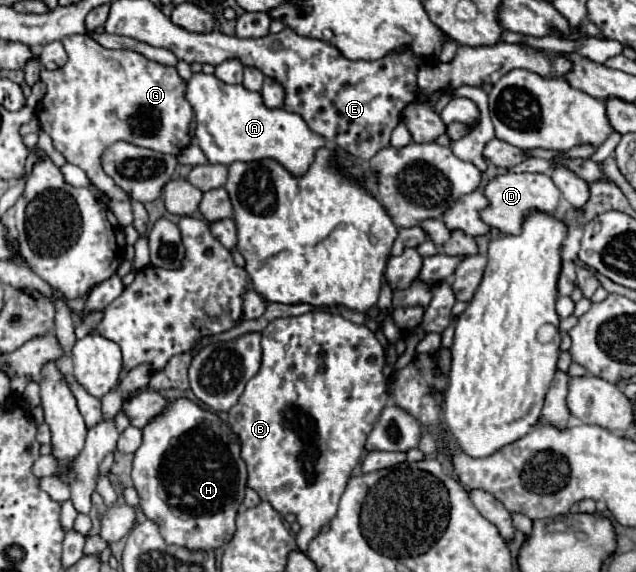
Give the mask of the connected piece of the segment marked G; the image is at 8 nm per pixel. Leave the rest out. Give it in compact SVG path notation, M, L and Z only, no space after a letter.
M86 34L66 36L62 44L68 52L68 62L60 70L44 70L40 74L40 80L46 82L48 88L44 100L36 110L40 128L50 134L54 148L62 152L66 162L80 166L94 182L94 186L104 190L112 200L132 204L134 228L140 234L138 242L134 244L134 268L142 270L150 262L148 236L144 236L148 212L142 202L132 200L114 184L112 178L104 174L100 156L118 140L178 156L180 150L192 142L190 124L194 120L194 112L184 98L186 82L180 78L174 66L158 64L132 50L102 48Z

